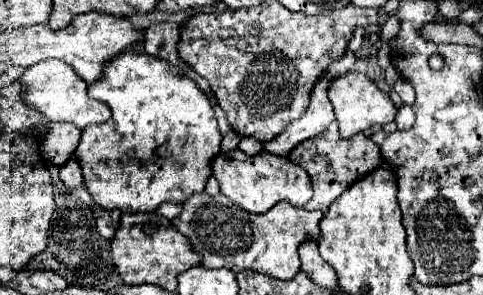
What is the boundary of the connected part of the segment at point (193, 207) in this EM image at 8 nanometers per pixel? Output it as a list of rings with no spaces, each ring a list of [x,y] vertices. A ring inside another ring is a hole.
[[[205,191],[191,195],[183,203],[183,211],[179,217],[171,221],[171,225],[183,233],[193,251],[201,255],[201,267],[205,269],[219,269],[227,267],[235,273],[251,269],[275,279],[293,279],[299,271],[299,253],[297,247],[307,237],[321,237],[319,219],[323,217],[321,211],[307,211],[293,207],[287,201],[279,201],[267,213],[253,215],[243,211],[239,205],[231,203],[223,193],[207,195]]]

